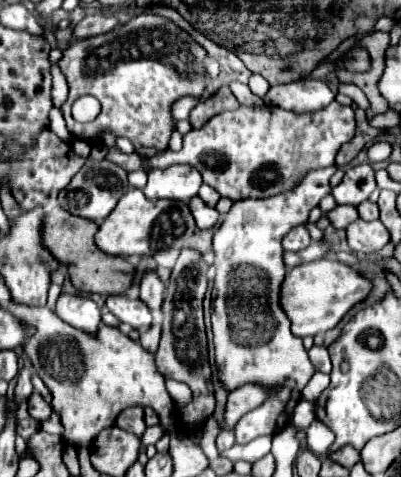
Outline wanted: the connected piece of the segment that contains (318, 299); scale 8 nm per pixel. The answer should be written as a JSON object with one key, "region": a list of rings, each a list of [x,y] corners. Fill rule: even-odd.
{"region":[[[330,259],[314,263],[302,263],[286,273],[280,291],[280,303],[292,321],[292,333],[298,337],[318,335],[334,329],[342,317],[356,305],[362,303],[372,289],[372,281],[360,275],[356,269]]]}

